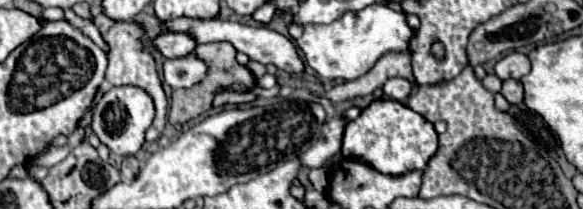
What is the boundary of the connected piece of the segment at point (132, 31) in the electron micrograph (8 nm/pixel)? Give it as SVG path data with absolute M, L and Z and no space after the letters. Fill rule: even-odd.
M115 22L109 28L109 32L103 36L103 40L109 46L109 52L107 52L109 68L107 68L105 80L111 86L125 86L125 84L129 84L129 86L143 88L153 98L153 102L155 102L155 120L147 128L147 142L155 142L155 140L161 138L163 128L167 124L167 98L165 98L161 80L159 80L157 68L155 68L155 58L151 56L147 44L143 42L143 34L145 34L145 26L139 24L139 22Z

